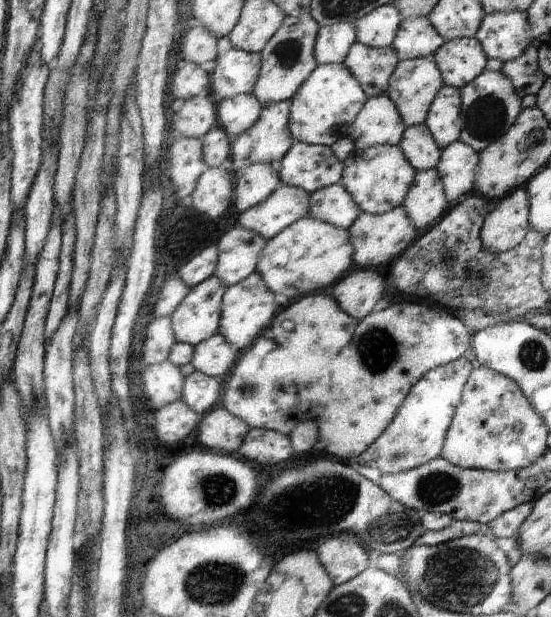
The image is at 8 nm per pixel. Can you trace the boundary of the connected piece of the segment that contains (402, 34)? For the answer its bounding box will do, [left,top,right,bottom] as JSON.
[392,17,445,61]

